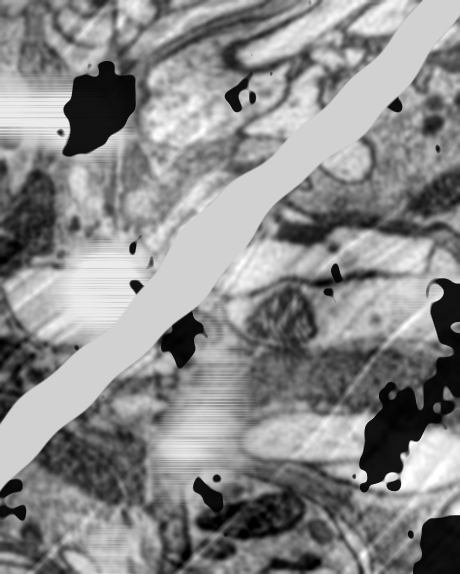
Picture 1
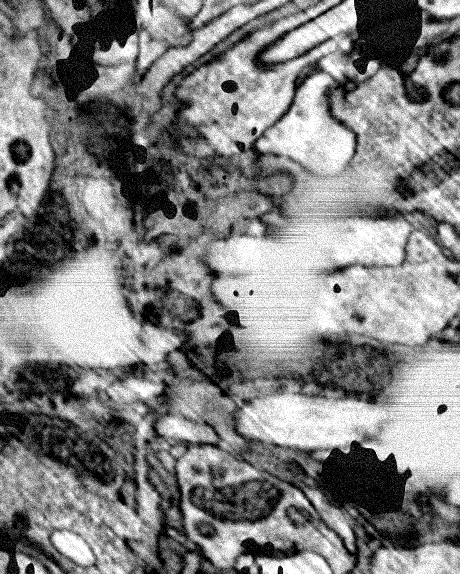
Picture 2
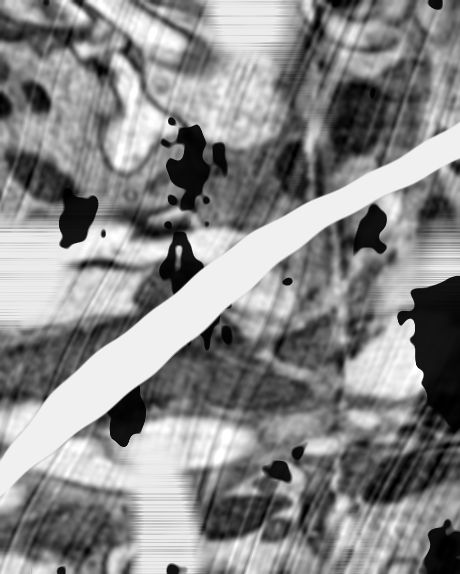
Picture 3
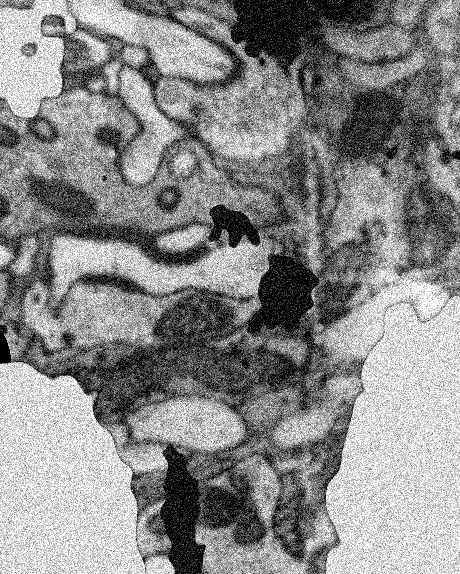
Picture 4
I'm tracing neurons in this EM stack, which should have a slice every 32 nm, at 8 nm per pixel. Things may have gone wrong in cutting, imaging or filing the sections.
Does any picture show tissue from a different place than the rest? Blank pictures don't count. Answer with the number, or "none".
none

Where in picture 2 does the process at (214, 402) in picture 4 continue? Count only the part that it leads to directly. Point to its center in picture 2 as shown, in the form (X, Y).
(290, 420)

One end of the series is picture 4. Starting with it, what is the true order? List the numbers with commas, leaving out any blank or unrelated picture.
4, 3, 1, 2

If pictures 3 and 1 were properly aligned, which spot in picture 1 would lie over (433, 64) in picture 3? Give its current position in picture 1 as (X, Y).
(13, 47)

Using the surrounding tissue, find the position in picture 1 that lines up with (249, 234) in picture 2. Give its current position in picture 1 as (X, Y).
(269, 233)

